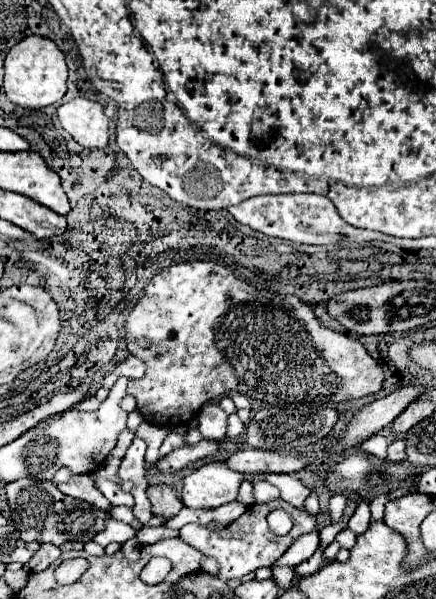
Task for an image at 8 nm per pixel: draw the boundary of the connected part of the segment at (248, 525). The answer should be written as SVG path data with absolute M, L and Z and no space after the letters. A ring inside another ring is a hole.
M279 497L279 499L269 501L269 503L265 503L265 505L251 505L239 519L235 519L231 525L227 525L227 527L221 529L221 531L211 531L209 527L199 525L199 523L189 523L189 525L185 525L183 529L179 529L179 537L181 537L187 545L203 551L203 555L215 557L215 559L219 561L219 567L221 567L221 571L219 571L217 577L229 581L229 579L243 577L243 575L247 575L247 573L251 573L251 571L255 571L255 569L259 569L259 567L271 567L271 565L289 549L289 545L291 545L297 537L305 535L305 533L311 533L311 531L315 531L317 527L319 527L317 515L311 515L311 513L305 511L305 509L297 509L297 507L289 505L287 501L283 501L283 499ZM275 507L285 509L285 511L291 515L291 519L293 519L293 529L291 529L285 537L277 537L275 533L271 533L271 529L269 529L269 525L267 525L267 519L265 519L265 517L267 517L267 513L269 513L271 509L275 509Z

